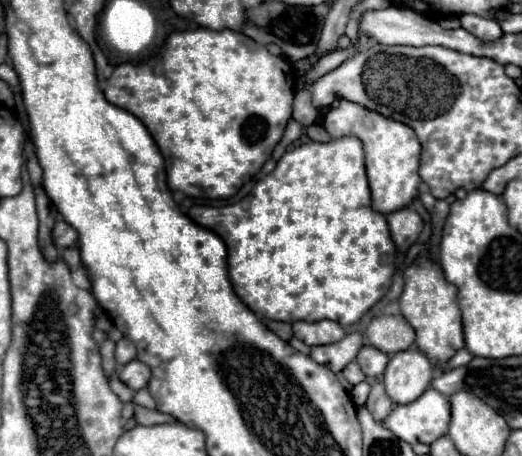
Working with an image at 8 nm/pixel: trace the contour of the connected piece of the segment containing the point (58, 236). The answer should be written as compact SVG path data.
M57 221L53 227L53 243L57 249L65 249L71 247L77 241L77 233L71 225L67 225L65 221Z

